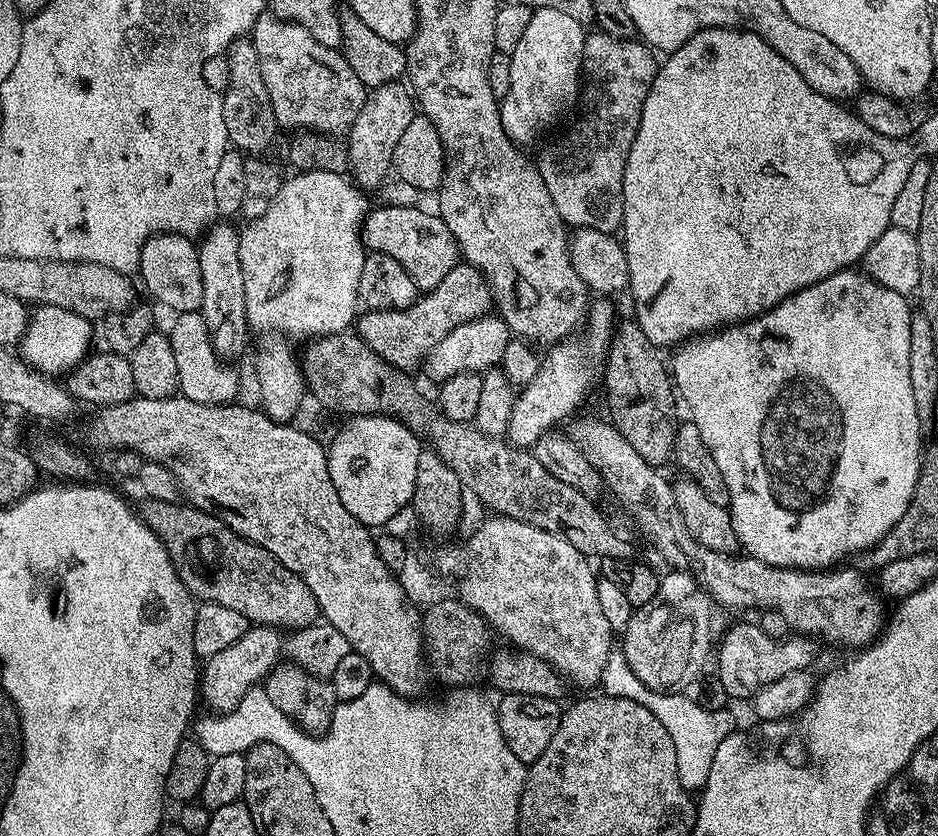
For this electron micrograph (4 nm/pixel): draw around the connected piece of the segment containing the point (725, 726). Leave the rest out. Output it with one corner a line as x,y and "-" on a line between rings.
620,650
609,653
606,670
602,670
600,684
607,695
638,702
646,706
646,710
650,710
650,714
654,714
658,722
662,722
662,726
666,728
666,734
670,734
670,742
674,742
678,778
682,786
689,790
703,789
706,778
710,778
710,766
714,762
714,754
718,751
718,746
734,731
729,709
727,707
708,708
691,695
679,696
679,691
676,690
648,689
635,677
634,670
627,664
624,653

